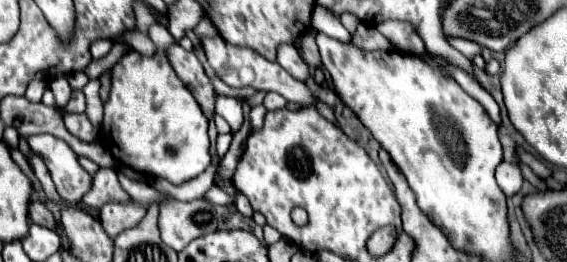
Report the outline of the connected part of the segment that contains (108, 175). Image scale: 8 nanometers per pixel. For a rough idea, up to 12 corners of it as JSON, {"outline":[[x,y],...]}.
{"outline":[[99,169],[91,191],[83,195],[87,207],[99,209],[109,201],[131,197],[121,187],[115,169]]}

